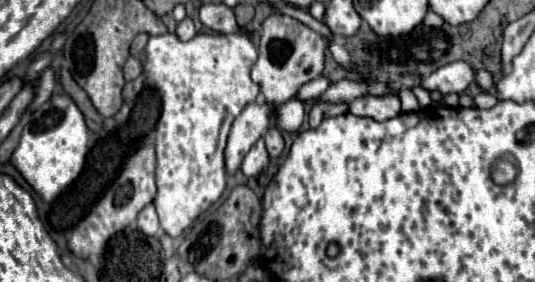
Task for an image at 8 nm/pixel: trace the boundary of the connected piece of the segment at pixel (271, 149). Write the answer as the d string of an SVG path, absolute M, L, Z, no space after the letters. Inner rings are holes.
M270 127L264 135L264 141L266 141L266 151L270 153L270 157L278 157L284 149L284 139L280 135L280 129L278 127Z

